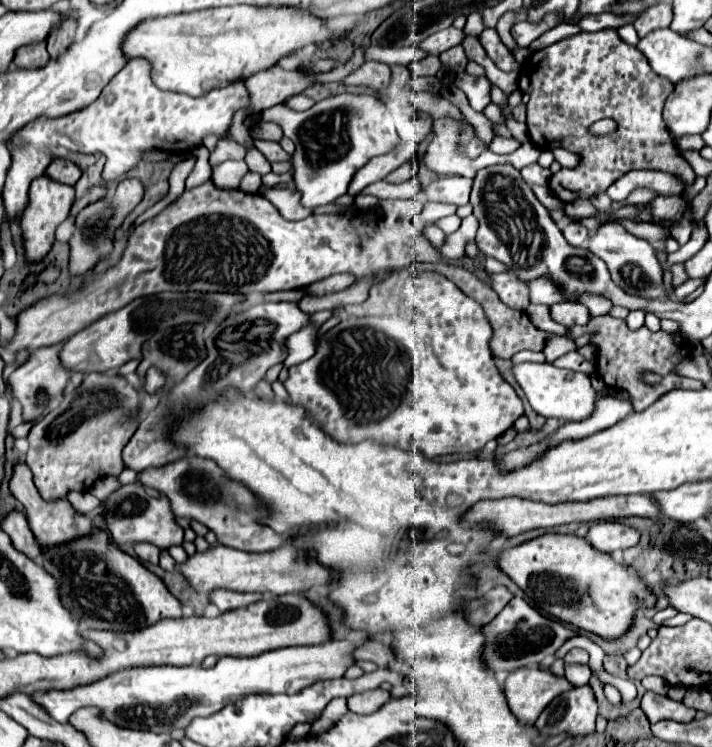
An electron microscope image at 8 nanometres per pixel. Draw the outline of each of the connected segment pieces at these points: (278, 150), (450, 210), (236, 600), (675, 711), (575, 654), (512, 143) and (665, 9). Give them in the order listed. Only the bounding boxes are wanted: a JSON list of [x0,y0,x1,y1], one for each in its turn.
[[259,140,290,162],[412,202,456,232],[210,588,262,612],[642,692,696,724],[564,648,588,664],[490,136,520,154],[634,2,672,38]]

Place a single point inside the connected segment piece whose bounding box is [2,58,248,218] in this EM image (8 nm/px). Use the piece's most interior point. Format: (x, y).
(131, 116)

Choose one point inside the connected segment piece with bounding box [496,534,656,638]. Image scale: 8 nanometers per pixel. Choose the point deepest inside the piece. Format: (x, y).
(558, 572)

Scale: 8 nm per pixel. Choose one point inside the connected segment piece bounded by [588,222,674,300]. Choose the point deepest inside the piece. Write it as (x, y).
(632, 262)

